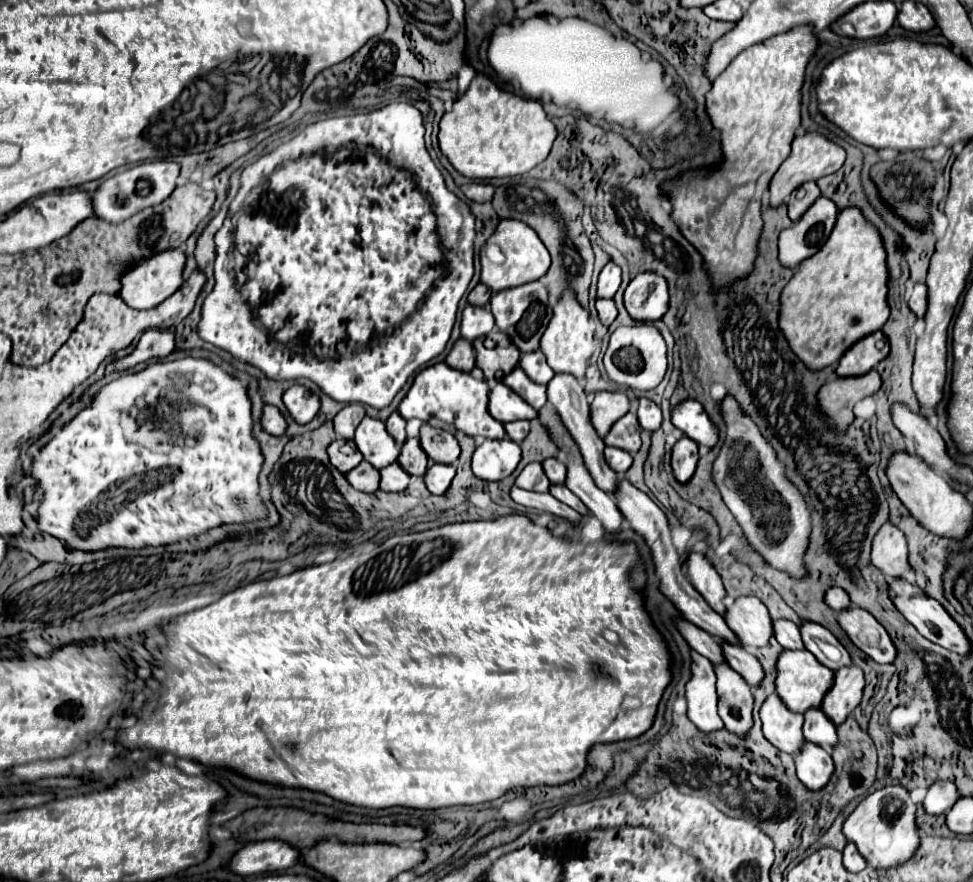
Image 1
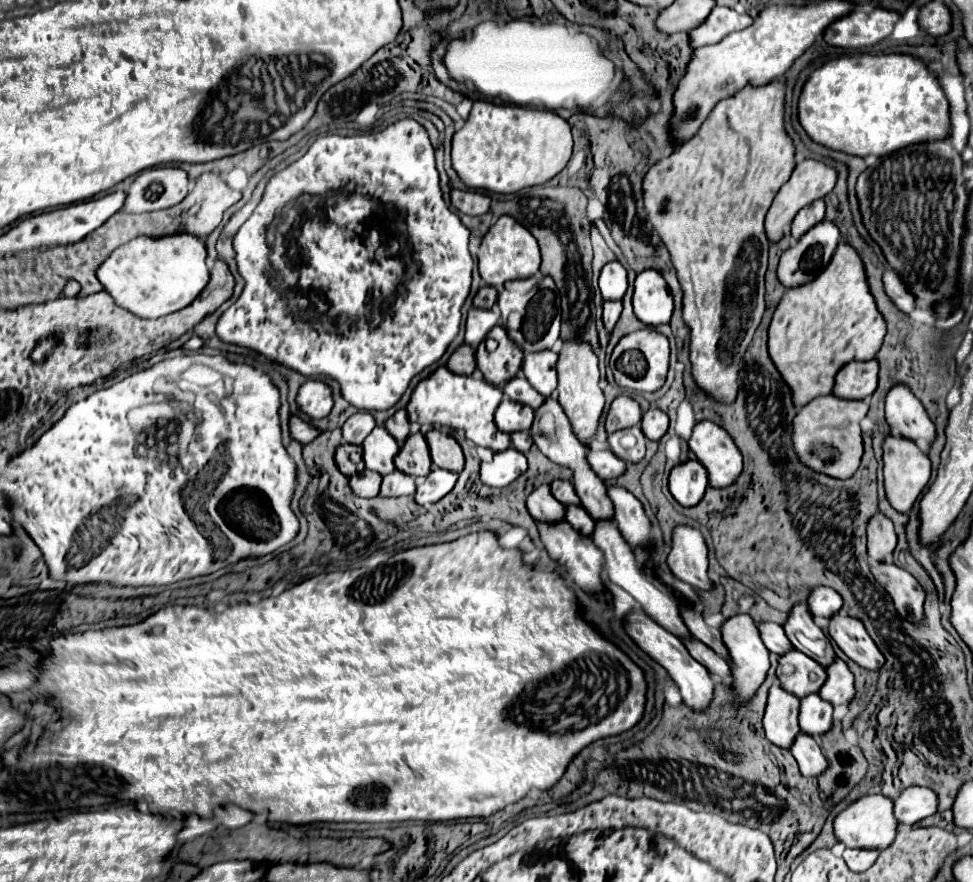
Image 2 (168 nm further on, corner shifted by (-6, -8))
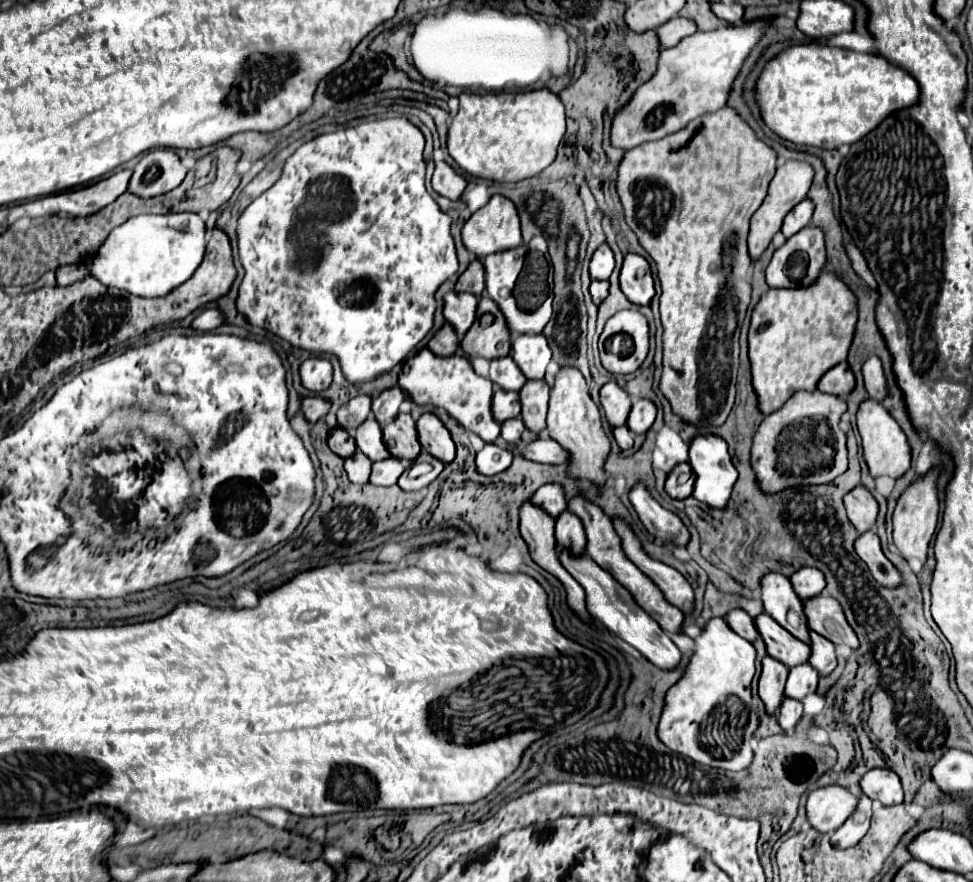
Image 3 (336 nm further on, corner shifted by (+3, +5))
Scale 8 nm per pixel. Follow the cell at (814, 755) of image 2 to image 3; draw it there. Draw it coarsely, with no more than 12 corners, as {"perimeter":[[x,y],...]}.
{"perimeter":[[783,698],[779,724],[783,730],[795,728],[803,716],[803,704]]}

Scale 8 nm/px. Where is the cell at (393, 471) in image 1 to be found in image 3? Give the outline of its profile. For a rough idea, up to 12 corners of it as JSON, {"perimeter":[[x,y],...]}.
{"perimeter":[[387,458],[373,464],[369,482],[393,486],[405,462]]}

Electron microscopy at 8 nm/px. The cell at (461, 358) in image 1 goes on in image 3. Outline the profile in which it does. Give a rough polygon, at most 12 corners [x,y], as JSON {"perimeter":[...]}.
{"perimeter":[[445,324],[429,340],[437,356],[455,354],[459,340],[455,330]]}

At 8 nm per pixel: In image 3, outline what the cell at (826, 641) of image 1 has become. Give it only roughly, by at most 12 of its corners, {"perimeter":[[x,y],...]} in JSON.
{"perimeter":[[787,576],[761,578],[765,612],[809,645],[803,602]]}

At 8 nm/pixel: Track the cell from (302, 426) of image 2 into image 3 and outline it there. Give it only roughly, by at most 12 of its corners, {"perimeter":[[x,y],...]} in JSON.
{"perimeter":[[321,396],[301,402],[301,412],[311,424],[329,412],[331,402]]}

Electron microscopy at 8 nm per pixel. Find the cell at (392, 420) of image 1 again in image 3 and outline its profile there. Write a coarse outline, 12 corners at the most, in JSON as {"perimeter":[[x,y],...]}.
{"perimeter":[[397,386],[373,398],[371,412],[381,426],[399,414],[405,394]]}

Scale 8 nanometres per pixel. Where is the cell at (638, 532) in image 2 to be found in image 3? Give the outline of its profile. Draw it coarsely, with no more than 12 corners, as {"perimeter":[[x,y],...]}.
{"perimeter":[[615,520],[623,552],[679,610],[693,610],[693,590],[675,568],[649,558],[627,522]]}

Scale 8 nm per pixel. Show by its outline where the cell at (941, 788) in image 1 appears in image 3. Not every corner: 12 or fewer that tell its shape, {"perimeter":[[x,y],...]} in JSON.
{"perimeter":[[875,768],[859,782],[863,794],[883,806],[903,804],[895,772]]}

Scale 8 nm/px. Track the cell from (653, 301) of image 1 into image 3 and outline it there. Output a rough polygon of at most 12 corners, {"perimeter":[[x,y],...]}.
{"perimeter":[[625,254],[619,284],[629,302],[649,306],[655,294],[649,264]]}

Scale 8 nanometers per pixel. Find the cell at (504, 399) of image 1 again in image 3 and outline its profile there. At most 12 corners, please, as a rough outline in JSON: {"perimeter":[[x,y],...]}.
{"perimeter":[[517,392],[493,394],[493,416],[499,422],[521,412]]}

